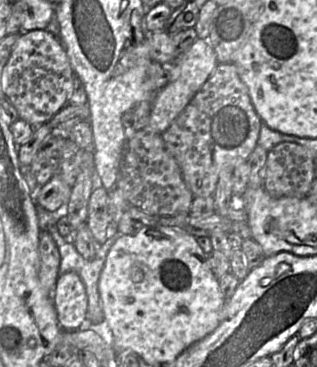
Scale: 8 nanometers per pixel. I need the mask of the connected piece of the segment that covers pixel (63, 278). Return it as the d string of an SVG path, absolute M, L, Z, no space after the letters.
M76 272L58 275L53 304L58 323L63 330L75 331L85 325L88 299L85 286Z

